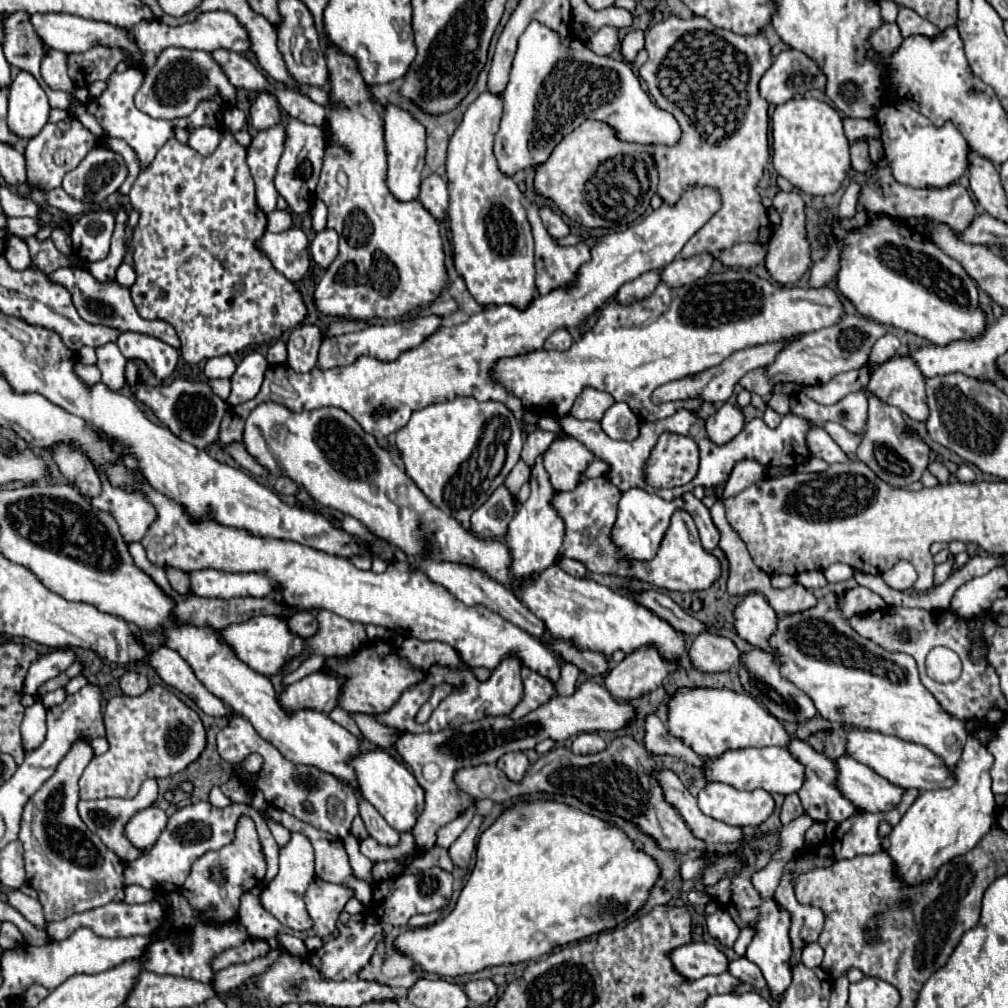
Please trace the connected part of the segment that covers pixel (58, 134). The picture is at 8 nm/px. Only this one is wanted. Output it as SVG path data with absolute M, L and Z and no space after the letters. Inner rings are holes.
M68 116L66 120L62 120L58 124L46 124L40 130L40 134L36 134L34 138L30 138L28 144L26 144L26 152L24 152L24 156L26 156L26 174L28 174L26 182L30 186L38 186L38 188L44 188L44 190L58 188L60 182L62 182L62 178L64 178L64 174L74 164L78 164L94 146L96 146L94 136L74 116ZM60 148L66 148L66 150L72 152L72 160L68 164L62 164L62 166L58 166L54 162L54 152L60 150Z

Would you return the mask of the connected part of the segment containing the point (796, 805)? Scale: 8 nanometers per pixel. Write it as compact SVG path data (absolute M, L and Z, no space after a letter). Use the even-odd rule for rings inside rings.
M788 794L786 800L784 800L784 806L782 806L782 814L780 814L782 824L792 822L792 820L798 818L800 814L802 814L802 812L800 812L800 798L798 798L798 794Z

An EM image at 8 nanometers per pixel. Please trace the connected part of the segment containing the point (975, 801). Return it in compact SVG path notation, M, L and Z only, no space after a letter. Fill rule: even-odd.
M968 734L960 760L952 766L954 784L950 788L936 788L920 792L908 812L894 826L888 836L888 854L896 864L896 872L906 884L920 884L936 874L936 870L954 856L970 852L996 820L996 802L992 794L992 754L976 734Z

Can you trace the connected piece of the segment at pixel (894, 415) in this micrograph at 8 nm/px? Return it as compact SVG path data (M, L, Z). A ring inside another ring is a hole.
M868 394L868 420L862 444L856 450L856 458L870 466L878 478L890 486L912 484L922 478L926 466L930 464L930 448L922 440L914 440L906 434L906 420L896 406L884 404L878 396Z

